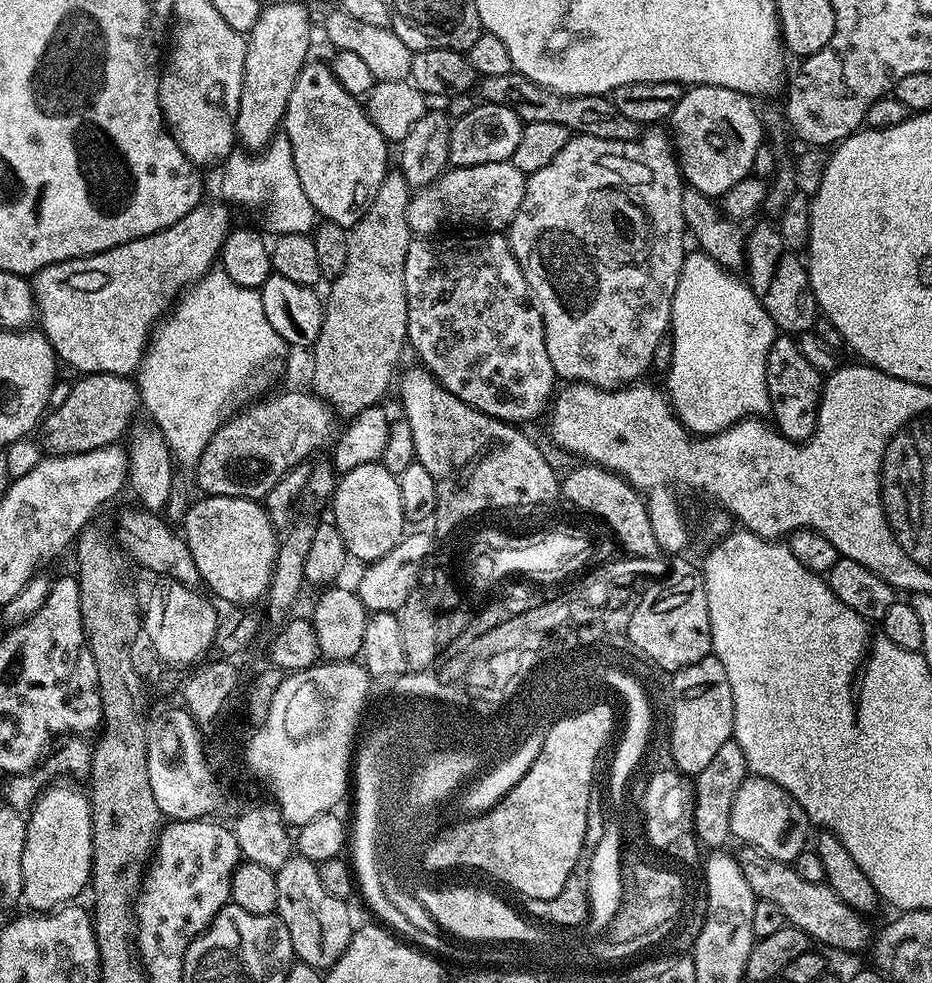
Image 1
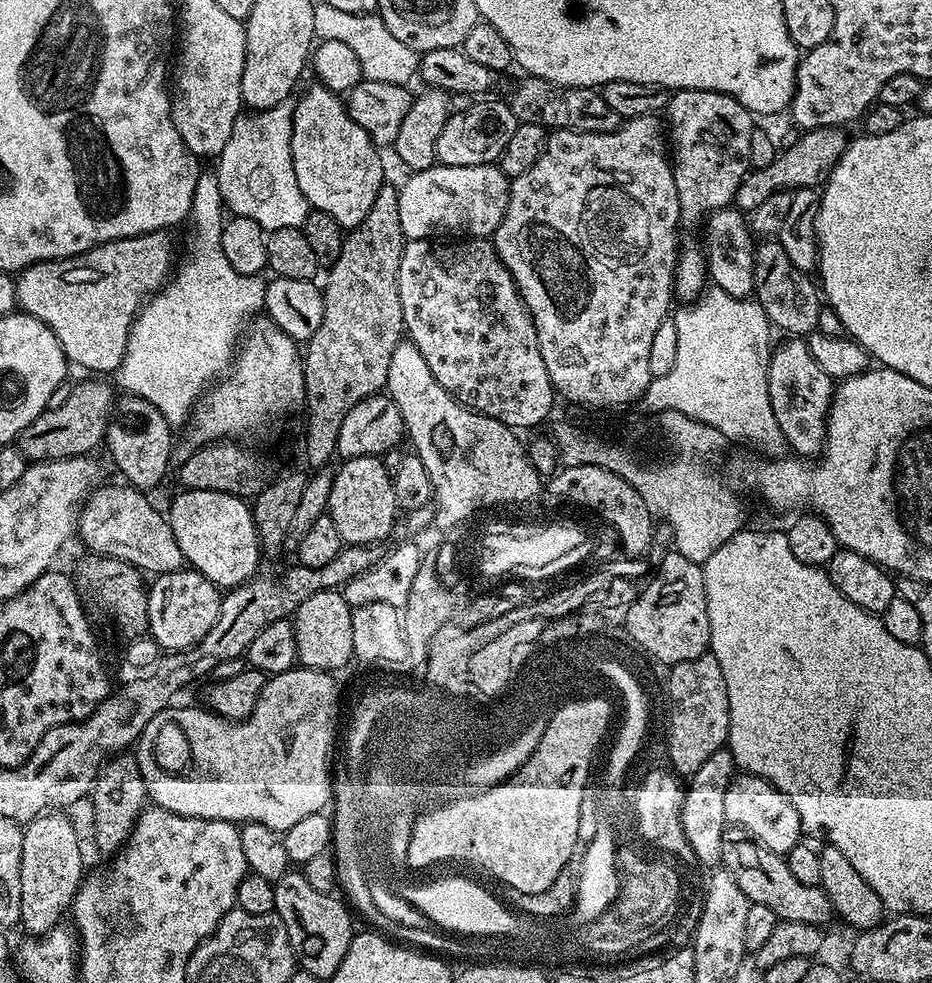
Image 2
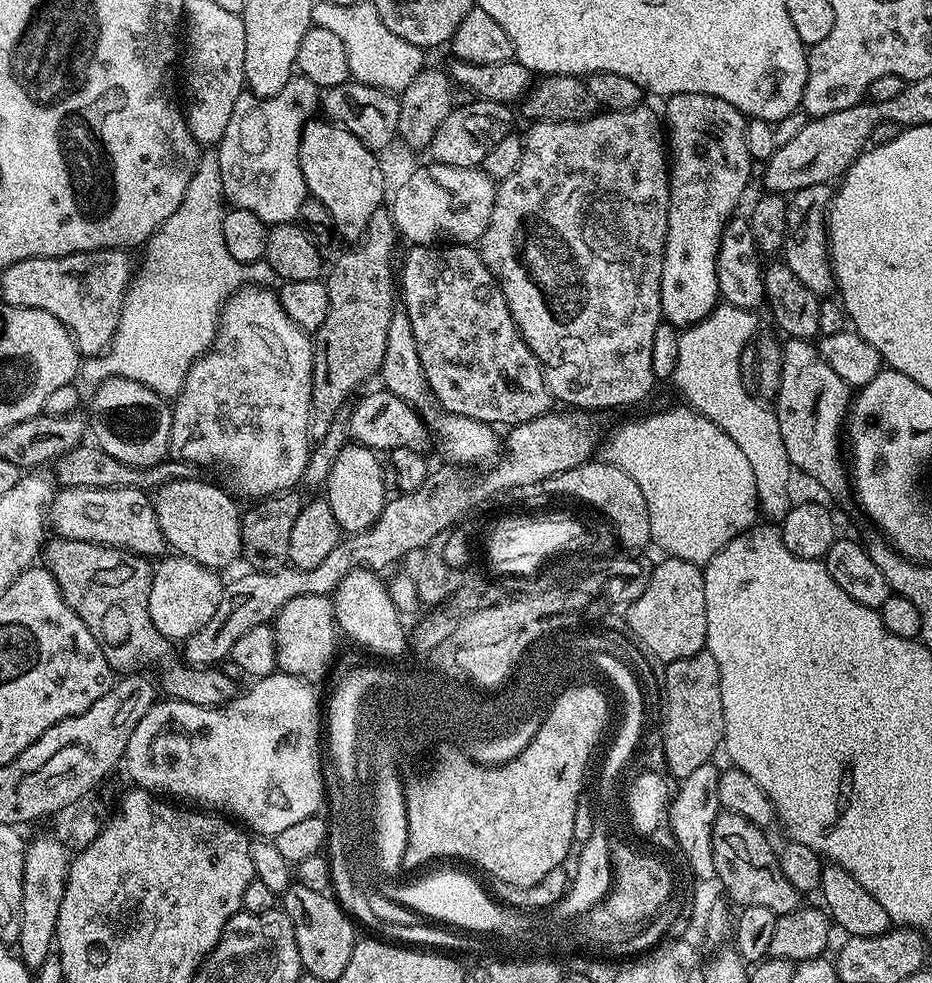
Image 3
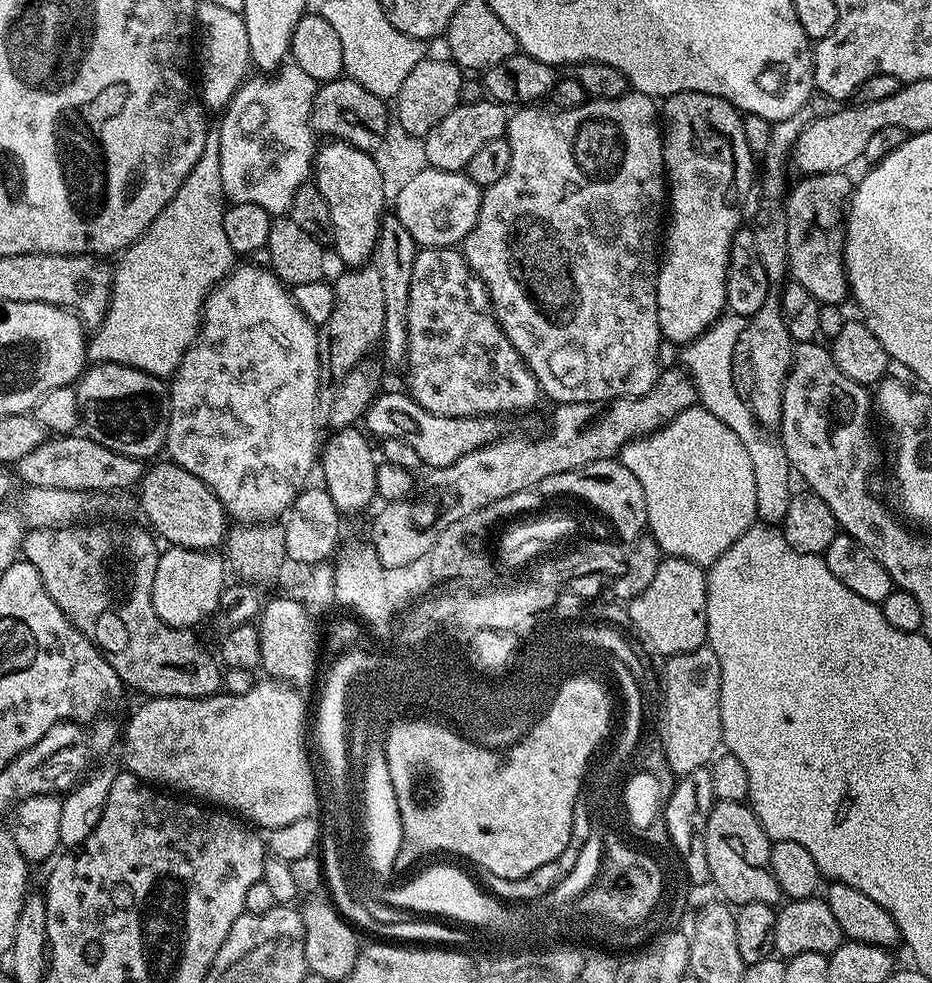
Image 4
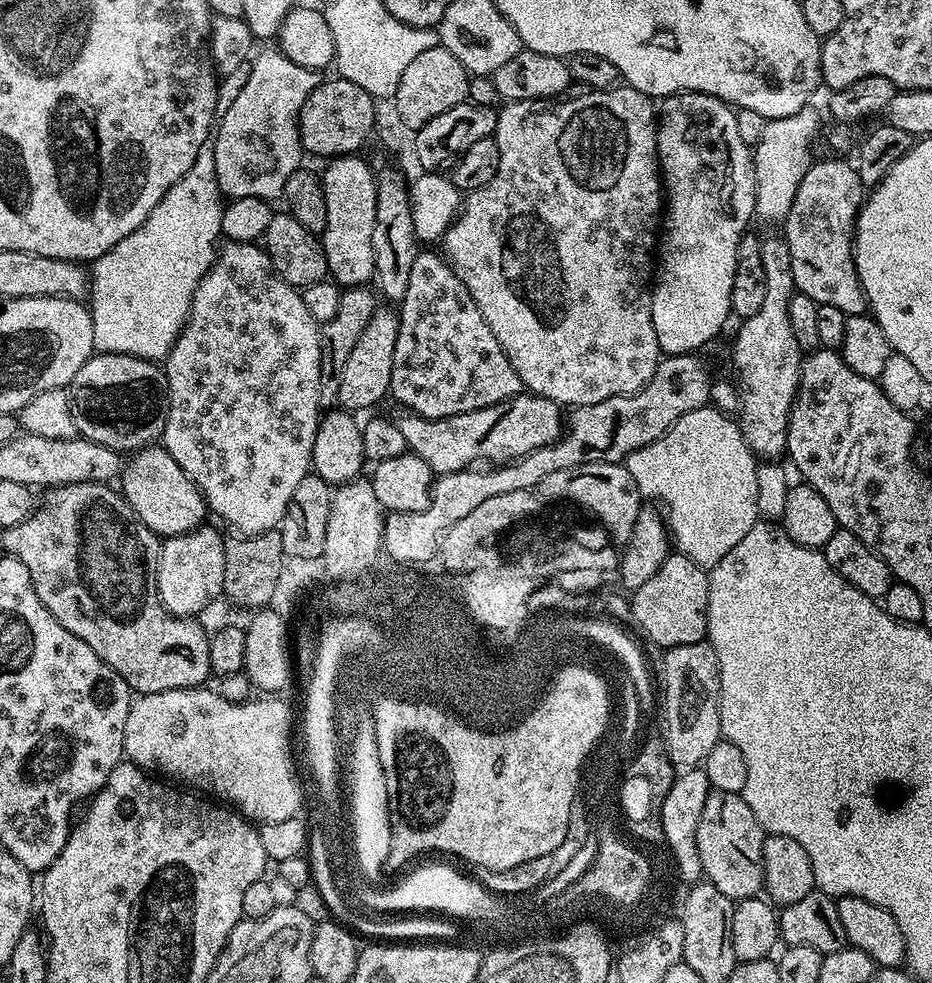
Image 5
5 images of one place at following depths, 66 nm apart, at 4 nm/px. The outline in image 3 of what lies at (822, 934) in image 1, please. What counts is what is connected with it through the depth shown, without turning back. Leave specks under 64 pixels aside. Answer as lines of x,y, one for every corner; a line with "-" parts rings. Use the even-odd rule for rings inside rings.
721,811
714,822
714,866
716,880
724,883
730,899
736,906
766,906
774,910
774,914
790,914
801,907
802,894
790,882
786,882
786,874
782,874
780,857
768,841
769,833
759,828
734,812

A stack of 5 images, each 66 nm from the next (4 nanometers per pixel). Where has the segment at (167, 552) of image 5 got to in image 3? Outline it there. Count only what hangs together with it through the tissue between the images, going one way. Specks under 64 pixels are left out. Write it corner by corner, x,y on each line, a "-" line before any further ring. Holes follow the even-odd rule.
165,555
155,565
150,586
150,618
157,630
173,642
188,640
190,634
202,630
202,626
214,618
218,602
222,602
225,581
220,580
220,576
219,571
202,566
185,556

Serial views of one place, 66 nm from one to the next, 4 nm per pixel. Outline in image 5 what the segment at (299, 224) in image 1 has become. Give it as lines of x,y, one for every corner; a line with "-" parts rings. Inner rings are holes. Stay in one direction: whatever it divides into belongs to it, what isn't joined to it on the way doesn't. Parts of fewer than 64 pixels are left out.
277,49
266,50
253,57
248,76
231,100
225,112
219,117
213,140
215,142
214,166
221,195
227,199
238,197
260,197
266,201
279,199
290,175
301,167
304,158
303,144
300,138
299,117
306,98
322,82
320,72
308,67
300,67
286,58

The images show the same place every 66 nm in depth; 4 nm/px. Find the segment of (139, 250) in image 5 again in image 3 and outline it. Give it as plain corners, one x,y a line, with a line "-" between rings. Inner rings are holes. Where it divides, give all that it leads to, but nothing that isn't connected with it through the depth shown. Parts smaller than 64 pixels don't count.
216,150
201,151
190,186
186,186
182,206
178,206
178,210
174,210
174,214
170,214
170,218
166,218
166,222
162,222
160,229
143,245
144,257
138,260
138,267
124,295
122,314
107,353
87,357
80,365
79,375
85,376
89,385
95,386
101,380
121,376
134,378
134,382
142,382
142,386
150,386
150,390
162,397
175,398
186,382
192,363
211,348
218,330
220,311
228,299
240,288
277,283
274,269
260,264
243,264
230,255
230,250
226,250
226,238
222,238
225,211
219,154

